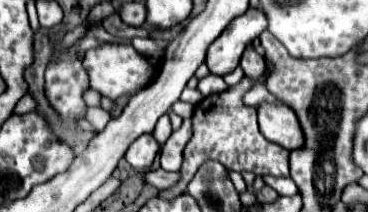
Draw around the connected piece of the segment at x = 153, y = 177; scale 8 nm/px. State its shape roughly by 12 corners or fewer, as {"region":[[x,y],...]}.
{"region":[[157,169],[145,175],[145,181],[157,189],[175,187],[179,173]]}

